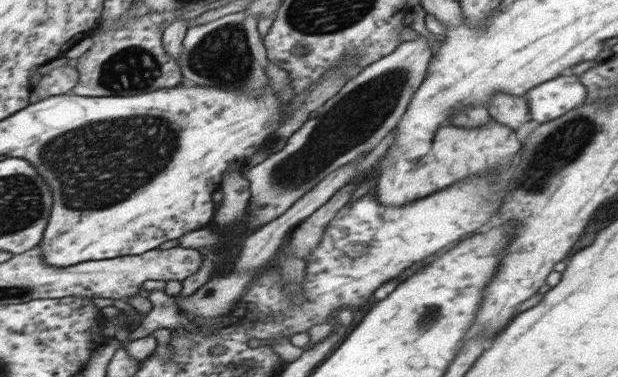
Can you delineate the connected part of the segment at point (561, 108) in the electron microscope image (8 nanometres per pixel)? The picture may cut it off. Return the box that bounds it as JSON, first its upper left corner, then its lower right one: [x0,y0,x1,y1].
[529,77,586,123]

